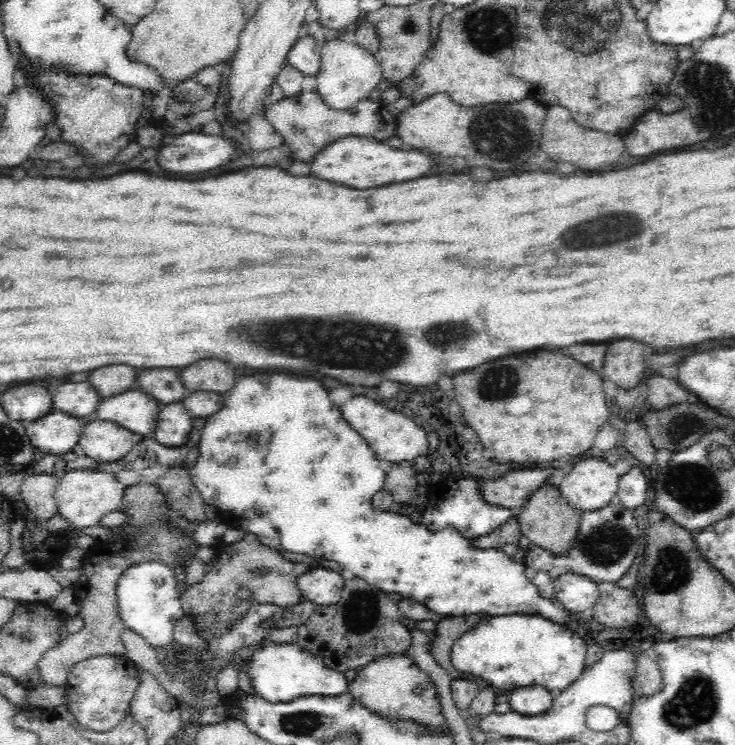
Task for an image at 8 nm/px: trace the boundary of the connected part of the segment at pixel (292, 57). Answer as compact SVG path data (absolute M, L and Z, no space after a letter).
M311 35L296 39L287 53L286 62L305 75L314 76L321 65L321 44Z

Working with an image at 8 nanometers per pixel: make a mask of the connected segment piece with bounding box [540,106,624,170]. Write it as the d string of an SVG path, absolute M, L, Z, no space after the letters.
M562 106L548 108L546 122L542 128L542 150L548 152L548 156L556 162L574 162L580 170L594 170L598 166L610 166L614 160L618 160L624 152L624 144L618 136L612 134L598 134L596 130L586 130L578 126L572 118L571 112Z

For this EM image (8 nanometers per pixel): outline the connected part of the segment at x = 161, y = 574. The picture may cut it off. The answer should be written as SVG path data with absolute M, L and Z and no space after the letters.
M142 562L120 574L116 596L122 626L141 636L152 648L165 651L174 641L174 624L184 618L175 571L160 562Z

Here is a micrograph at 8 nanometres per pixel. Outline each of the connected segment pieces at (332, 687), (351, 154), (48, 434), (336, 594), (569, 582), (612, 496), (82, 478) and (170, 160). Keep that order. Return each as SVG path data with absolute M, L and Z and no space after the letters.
M266 642L262 649L254 652L248 664L253 691L270 703L291 702L296 698L315 695L337 696L349 690L349 683L342 672L326 668L322 658L296 643Z
M359 135L344 136L322 148L312 158L310 174L316 174L316 178L324 178L328 182L340 182L340 186L352 186L358 190L366 190L372 186L386 186L386 184L416 180L428 174L428 170L432 168L432 160L424 156L422 152L394 150L382 142Z
M52 410L36 420L23 422L33 447L50 454L66 454L78 444L82 424L78 417Z
M323 566L310 568L297 578L302 599L313 601L315 605L338 604L345 583L340 573Z
M562 574L555 582L554 600L568 612L581 614L592 608L601 595L592 579L579 574Z
M590 456L574 464L574 470L564 475L558 489L570 506L598 510L616 501L620 477L610 464Z
M78 469L66 472L60 478L55 492L57 513L72 524L73 528L86 528L96 526L102 516L117 510L123 499L126 486L112 472L100 472L92 469Z
M196 131L174 138L170 144L160 146L156 164L168 172L194 174L218 168L228 160L234 160L236 144L222 136L206 136Z

